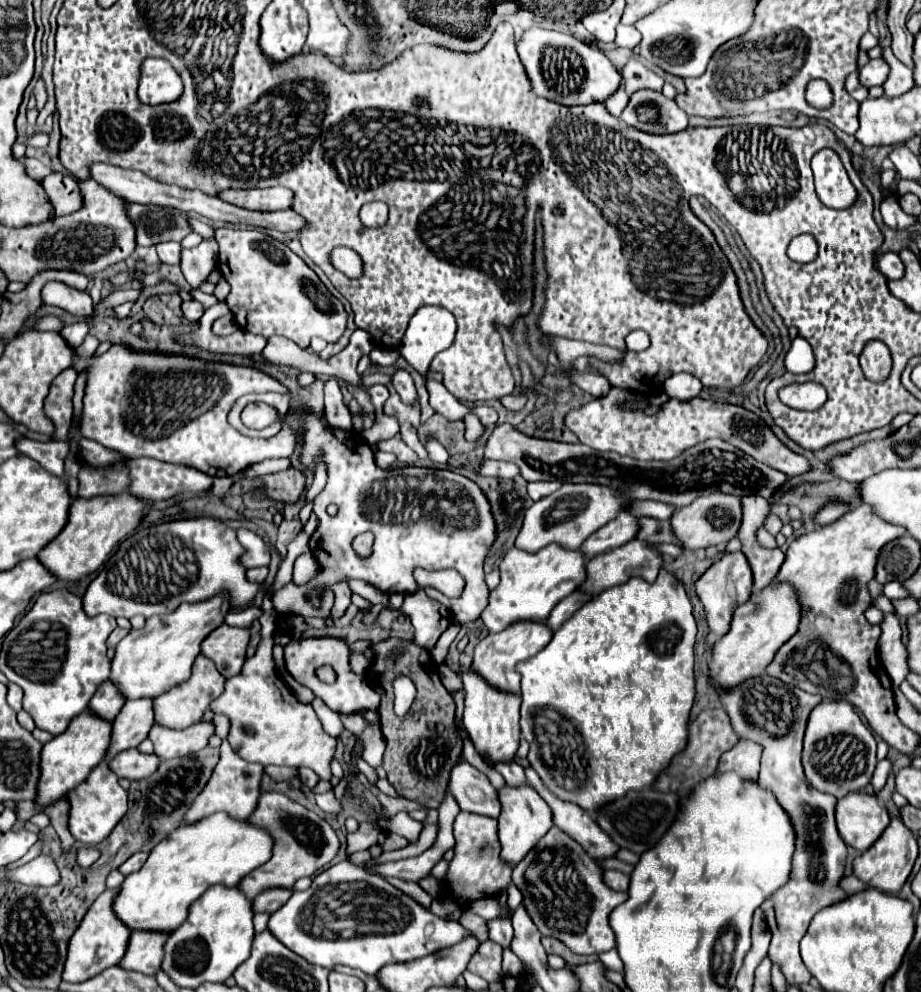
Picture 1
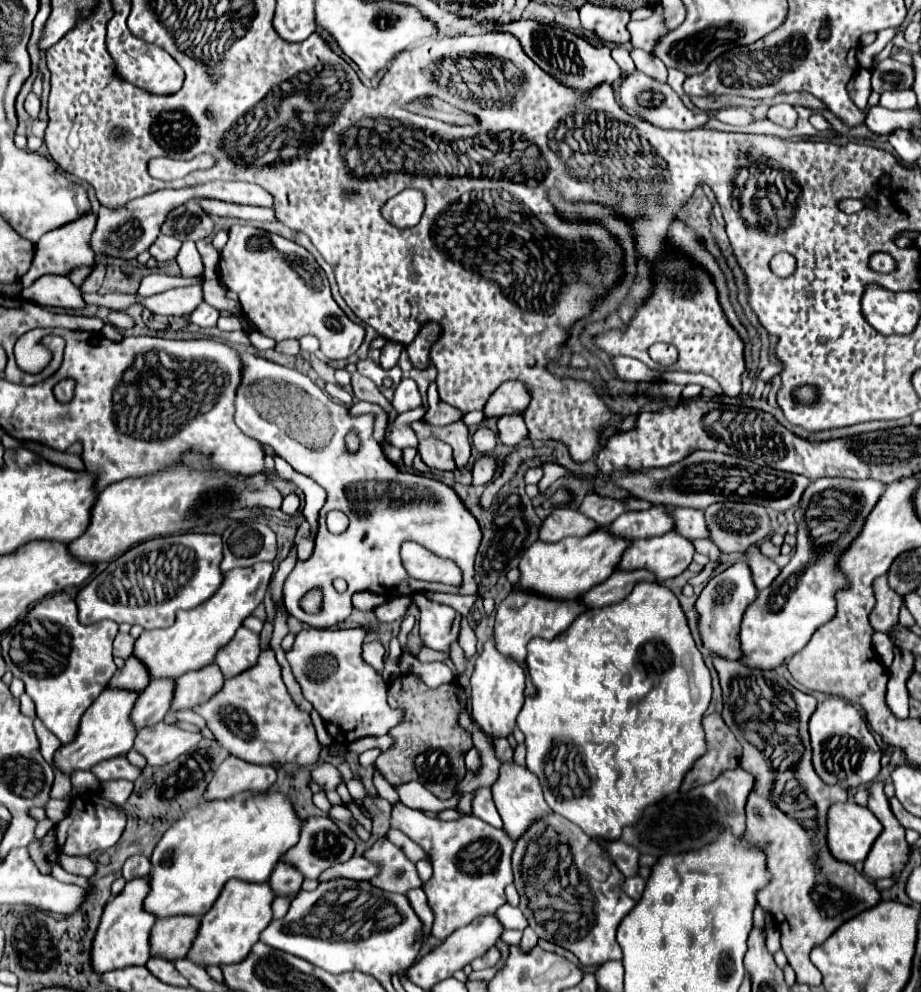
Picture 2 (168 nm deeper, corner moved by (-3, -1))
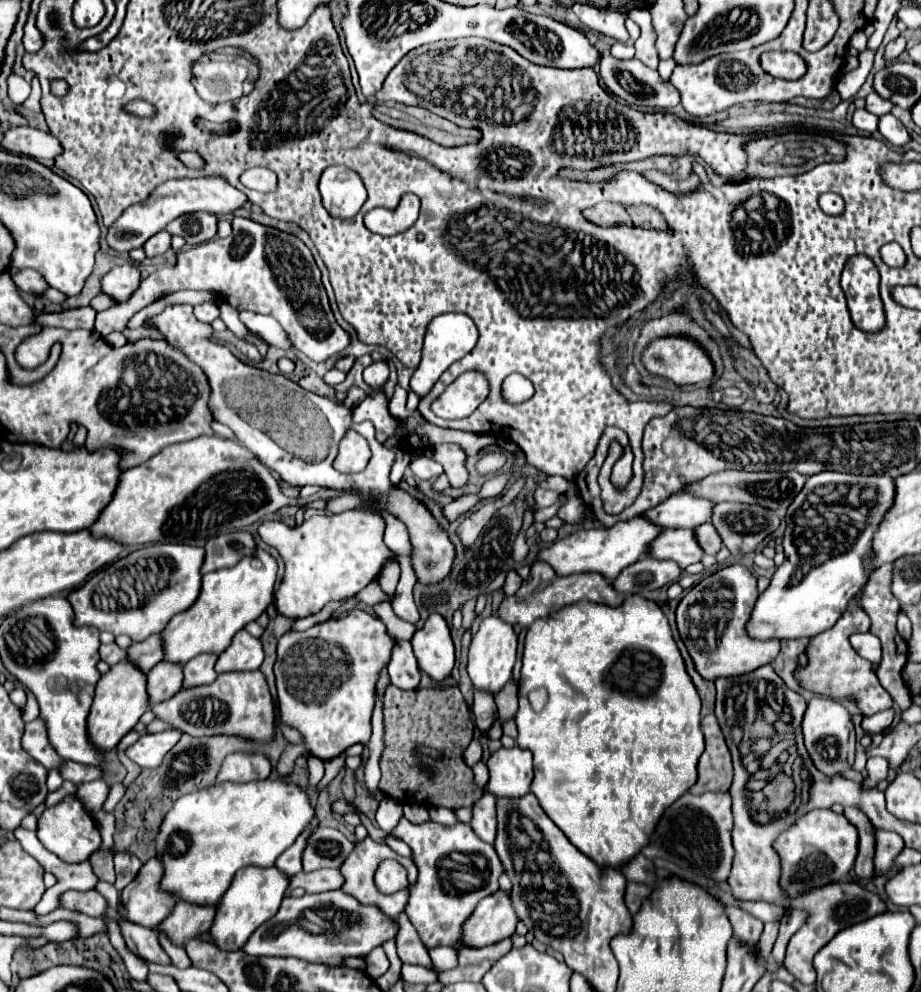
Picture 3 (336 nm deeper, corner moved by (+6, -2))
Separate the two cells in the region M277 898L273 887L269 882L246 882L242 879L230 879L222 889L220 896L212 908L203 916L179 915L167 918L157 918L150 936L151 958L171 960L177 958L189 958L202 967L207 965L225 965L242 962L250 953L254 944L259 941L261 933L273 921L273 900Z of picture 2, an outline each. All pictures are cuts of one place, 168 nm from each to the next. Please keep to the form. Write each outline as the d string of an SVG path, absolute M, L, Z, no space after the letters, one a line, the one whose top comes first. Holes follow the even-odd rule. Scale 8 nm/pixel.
M230 879L212 908L203 914L198 937L187 958L202 967L242 962L259 941L261 933L273 921L273 900L277 898L269 882L246 882Z
M179 915L157 918L150 936L151 958L185 958L198 937L203 916Z

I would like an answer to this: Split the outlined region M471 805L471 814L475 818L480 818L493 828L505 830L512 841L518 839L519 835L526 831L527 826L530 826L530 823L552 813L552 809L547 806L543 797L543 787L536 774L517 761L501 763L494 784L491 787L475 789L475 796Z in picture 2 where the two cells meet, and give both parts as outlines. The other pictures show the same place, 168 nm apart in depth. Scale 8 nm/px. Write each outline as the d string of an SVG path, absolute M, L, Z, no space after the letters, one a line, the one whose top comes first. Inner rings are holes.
M517 761L501 763L499 774L491 786L491 793L502 818L503 830L512 838L512 841L518 839L519 835L526 831L527 826L530 826L530 823L552 813L552 809L547 806L543 797L543 787L536 774Z
M491 787L475 789L474 800L472 801L472 815L475 818L490 824L493 828L503 829L502 818L495 806Z

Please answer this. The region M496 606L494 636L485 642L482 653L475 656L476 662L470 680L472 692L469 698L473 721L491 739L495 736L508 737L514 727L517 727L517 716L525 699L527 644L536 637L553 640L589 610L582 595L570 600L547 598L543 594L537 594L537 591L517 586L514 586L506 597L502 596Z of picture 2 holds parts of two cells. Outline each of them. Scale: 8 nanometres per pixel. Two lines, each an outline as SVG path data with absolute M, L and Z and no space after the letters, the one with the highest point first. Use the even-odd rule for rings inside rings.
M514 586L506 597L502 596L500 603L496 606L494 643L502 654L512 657L523 669L526 669L527 644L532 639L539 637L553 640L558 634L564 633L574 620L589 610L583 602L582 595L570 600L547 598L543 594L537 594L537 591L517 586Z
M493 638L485 643L482 653L475 656L476 662L470 680L472 692L469 699L472 704L472 719L491 739L495 736L508 737L514 727L517 727L517 716L524 703L526 669L520 667L512 657L502 654Z

